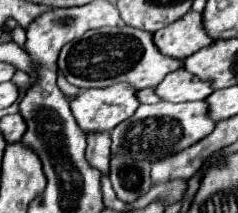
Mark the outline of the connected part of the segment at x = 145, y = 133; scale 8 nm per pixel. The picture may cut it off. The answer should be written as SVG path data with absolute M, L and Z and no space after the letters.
M160 101L156 105L140 105L130 119L122 121L110 131L112 153L124 153L128 157L156 163L162 161L164 157L172 157L172 153L188 149L188 145L194 145L196 141L200 141L200 137L212 133L214 125L216 123L206 113L204 101L192 101L192 103Z

